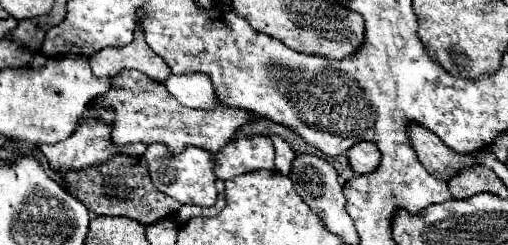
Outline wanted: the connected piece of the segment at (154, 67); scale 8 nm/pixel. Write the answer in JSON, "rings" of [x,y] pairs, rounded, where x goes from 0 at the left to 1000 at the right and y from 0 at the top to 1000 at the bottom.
{"rings":[[[270,69],[264,163],[254,188],[203,196],[183,237],[175,237],[175,253],[179,253],[183,302],[195,318],[219,318],[219,310],[230,310],[234,294],[258,286],[258,278],[289,302],[293,318],[301,318],[309,335],[321,335],[337,302],[325,245],[313,237],[309,220],[301,220],[301,204],[281,163],[281,110],[274,69]]]}

